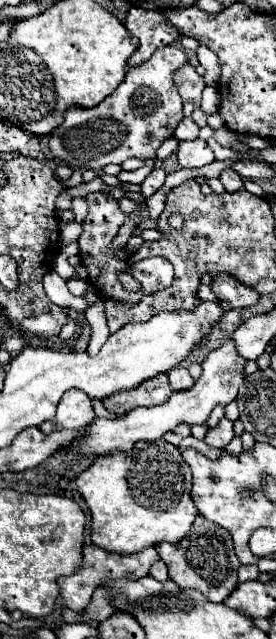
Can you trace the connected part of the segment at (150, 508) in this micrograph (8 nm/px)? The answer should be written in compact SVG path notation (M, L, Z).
M166 440L138 442L130 452L114 452L96 458L94 464L78 476L76 486L92 512L92 542L116 554L134 554L138 550L144 550L146 546L156 546L164 540L180 542L188 534L194 518L198 516L196 504L190 498L190 466L182 460L180 450Z

